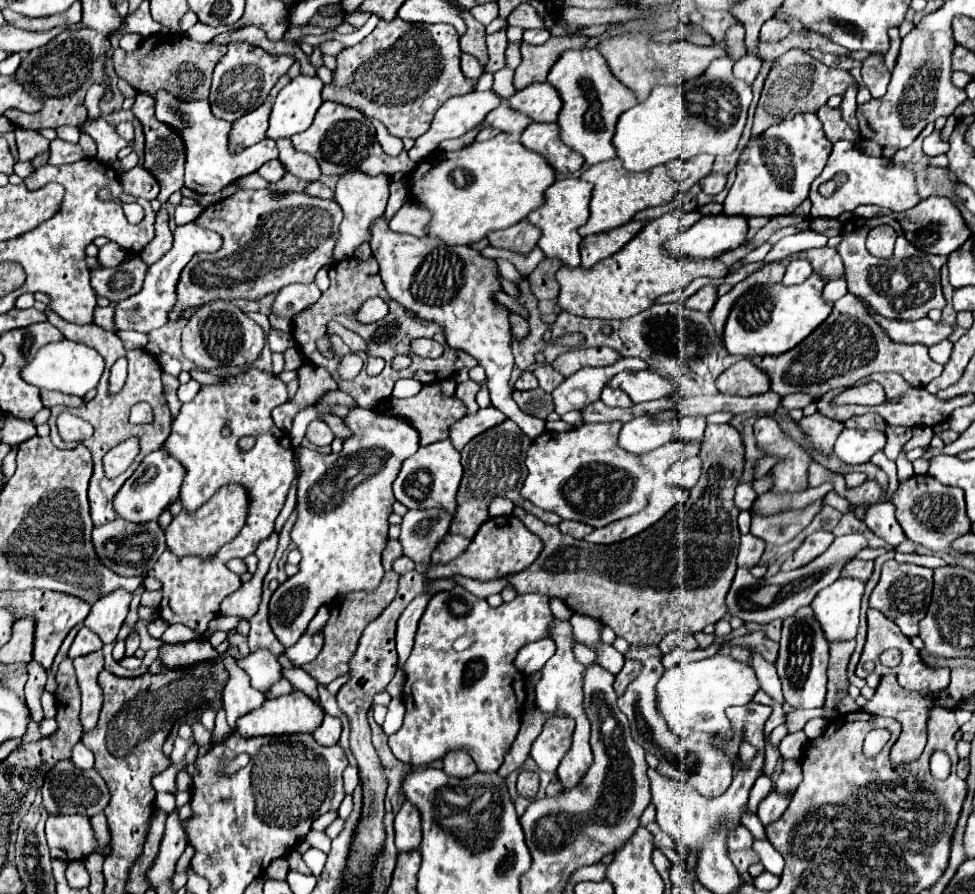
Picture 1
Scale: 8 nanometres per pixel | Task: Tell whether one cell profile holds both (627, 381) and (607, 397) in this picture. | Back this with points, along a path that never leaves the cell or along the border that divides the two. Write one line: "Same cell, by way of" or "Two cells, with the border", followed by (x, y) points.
Two cells, with the border (606, 387), (622, 390), (625, 394), (627, 394), (629, 398), (631, 398), (631, 400), (634, 403)

